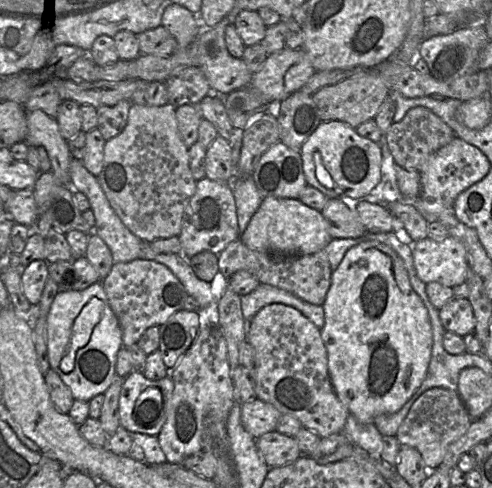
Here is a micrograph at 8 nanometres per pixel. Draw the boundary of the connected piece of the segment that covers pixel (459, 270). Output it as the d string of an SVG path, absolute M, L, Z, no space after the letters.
M454 237L443 239L425 238L412 244L414 268L417 276L425 283L437 282L453 288L466 281L468 263L464 246Z

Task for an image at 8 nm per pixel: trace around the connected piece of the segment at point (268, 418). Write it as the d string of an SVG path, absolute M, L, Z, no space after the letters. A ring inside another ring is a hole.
M255 398L241 404L241 422L253 437L274 431L282 413L272 404Z

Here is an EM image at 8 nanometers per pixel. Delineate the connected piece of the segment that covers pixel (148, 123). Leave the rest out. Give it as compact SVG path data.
M132 103L124 130L106 141L103 168L97 176L110 205L123 224L148 243L180 234L186 206L196 191L197 181L190 170L189 147L179 132L175 109L171 104L142 106Z

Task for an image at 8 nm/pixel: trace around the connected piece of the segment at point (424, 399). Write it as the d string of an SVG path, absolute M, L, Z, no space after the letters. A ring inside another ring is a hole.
M433 387L425 391L413 403L395 437L401 446L416 448L426 467L431 471L439 467L448 447L467 432L471 423L472 419L458 391Z

